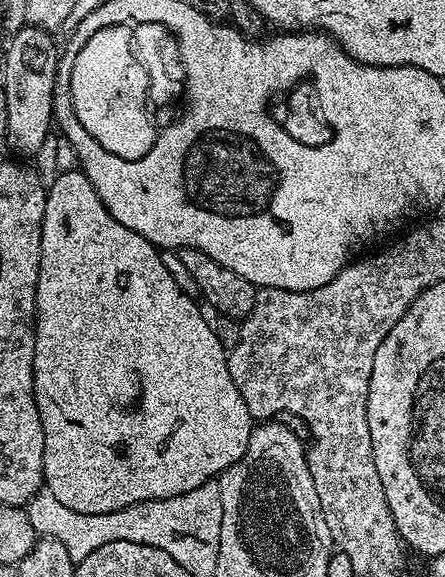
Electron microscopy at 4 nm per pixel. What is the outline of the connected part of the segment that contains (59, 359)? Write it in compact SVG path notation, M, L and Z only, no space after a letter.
M81 170L74 171L60 171L47 190L41 230L41 266L35 295L33 390L45 434L43 482L46 491L77 514L109 514L146 500L173 498L197 490L202 484L212 483L245 454L253 417L249 414L249 406L245 406L245 398L241 398L241 390L237 390L237 382L233 382L233 374L229 374L228 349L217 338L212 321L206 320L202 310L195 305L196 297L185 294L181 286L173 282L173 274L169 274L165 262L159 257L160 249L141 234L129 230L129 226L121 226L121 222L109 214L86 174Z

